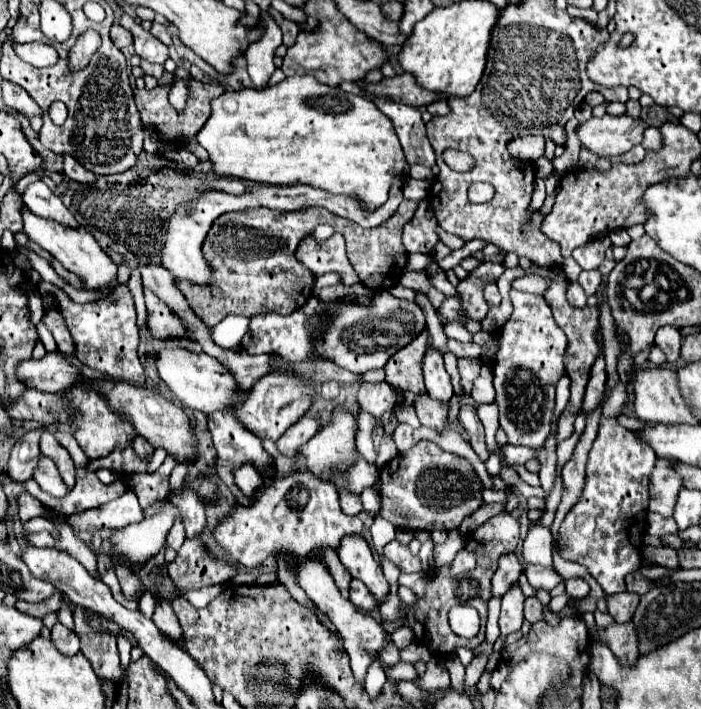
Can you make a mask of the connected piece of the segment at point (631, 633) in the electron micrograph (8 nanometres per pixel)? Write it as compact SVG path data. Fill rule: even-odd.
M614 623L612 627L600 631L592 631L590 633L592 639L600 639L604 641L612 653L618 657L618 661L622 665L634 665L634 661L638 661L638 637L636 637L636 631L634 631L634 625L632 623Z

